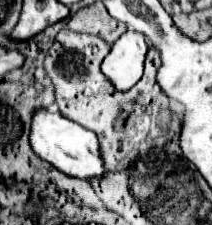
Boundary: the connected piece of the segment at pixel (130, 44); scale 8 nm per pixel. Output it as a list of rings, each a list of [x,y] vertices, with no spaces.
[[[126,32],[112,44],[100,68],[114,90],[128,92],[142,78],[146,52],[148,44],[138,32]]]

